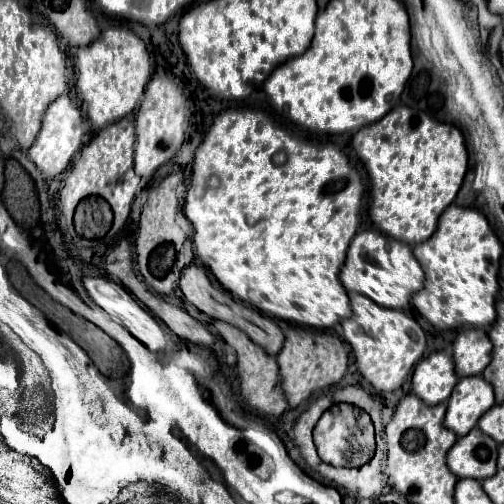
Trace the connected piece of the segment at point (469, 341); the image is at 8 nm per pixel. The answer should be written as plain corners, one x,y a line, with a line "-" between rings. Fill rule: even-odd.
466,327
454,339
454,369
458,377
482,375
492,359
492,343
484,329

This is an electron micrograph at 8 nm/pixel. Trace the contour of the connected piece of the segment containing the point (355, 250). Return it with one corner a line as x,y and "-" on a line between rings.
360,231
348,247
346,263
340,271
340,283
346,291
362,293
382,307
408,309
410,297
422,289
424,271
412,255
410,247
380,231

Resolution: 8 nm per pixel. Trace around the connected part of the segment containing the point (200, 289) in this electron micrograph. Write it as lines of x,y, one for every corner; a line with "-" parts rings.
188,265
184,271
182,271
182,277
180,277
180,289
184,293
184,299
194,305
198,311
206,313
208,317
212,319
220,319
220,321
226,321
230,323
232,327
238,327
240,331
246,331
246,335
262,345
266,349
266,353
270,353
272,357
276,357
284,345
284,333
280,331
280,327
270,319
270,317
264,317
260,315
256,309
252,307
246,307
244,303
236,303
236,299
232,295
228,295
220,285
216,285
208,273
202,269
202,267
196,267
196,265

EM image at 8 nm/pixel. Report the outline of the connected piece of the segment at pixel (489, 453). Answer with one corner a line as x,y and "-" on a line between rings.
478,427
460,437
448,451
448,469
458,477
484,481
496,473
498,443
486,437

